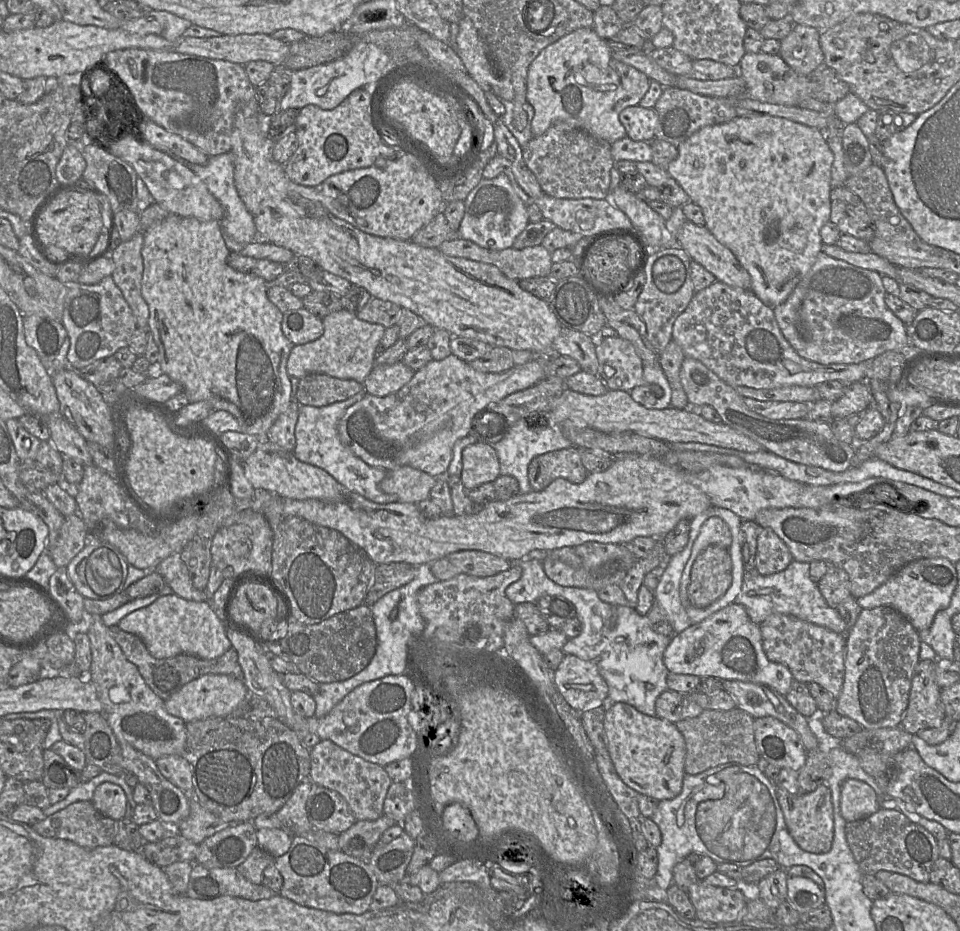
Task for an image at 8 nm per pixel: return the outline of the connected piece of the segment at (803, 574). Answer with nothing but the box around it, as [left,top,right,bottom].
[735,560,847,634]

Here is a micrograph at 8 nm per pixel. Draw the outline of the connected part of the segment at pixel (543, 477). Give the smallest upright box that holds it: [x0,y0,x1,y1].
[528,446,589,492]

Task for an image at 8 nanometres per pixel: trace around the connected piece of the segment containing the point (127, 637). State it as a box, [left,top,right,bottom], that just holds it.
[109,625,243,701]

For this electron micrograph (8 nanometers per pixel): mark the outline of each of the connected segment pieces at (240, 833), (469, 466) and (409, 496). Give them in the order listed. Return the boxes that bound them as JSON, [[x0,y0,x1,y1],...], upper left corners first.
[[194,821,257,868],[461,442,499,491],[379,466,436,504]]

